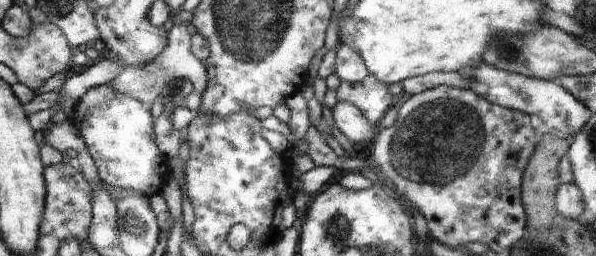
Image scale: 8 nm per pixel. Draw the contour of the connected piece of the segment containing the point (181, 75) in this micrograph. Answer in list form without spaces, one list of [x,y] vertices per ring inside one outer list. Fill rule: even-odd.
[[[175,25],[168,32],[168,45],[166,53],[161,54],[161,57],[151,60],[148,64],[141,67],[127,67],[124,72],[117,76],[110,84],[114,90],[121,94],[126,95],[143,103],[147,106],[164,96],[167,86],[173,86],[174,83],[189,80],[193,84],[193,92],[187,98],[187,108],[193,113],[199,113],[202,95],[207,87],[208,75],[206,67],[203,62],[198,60],[190,51],[190,43],[192,36],[186,30],[184,25]]]

